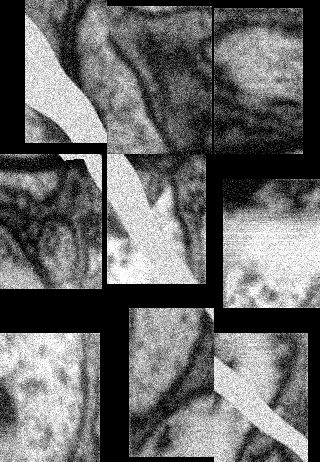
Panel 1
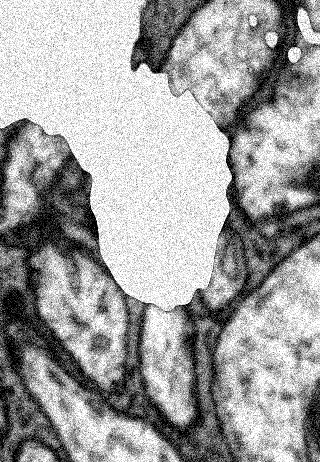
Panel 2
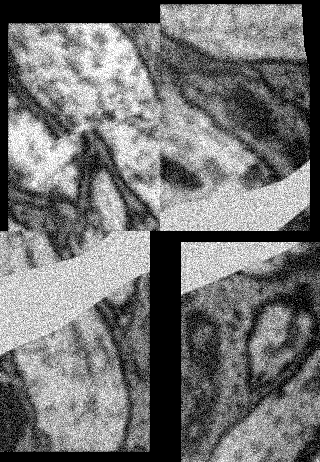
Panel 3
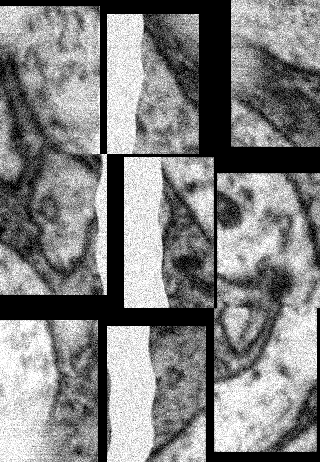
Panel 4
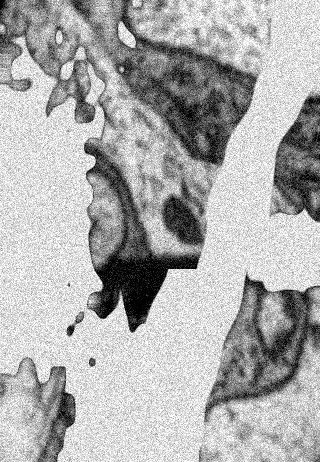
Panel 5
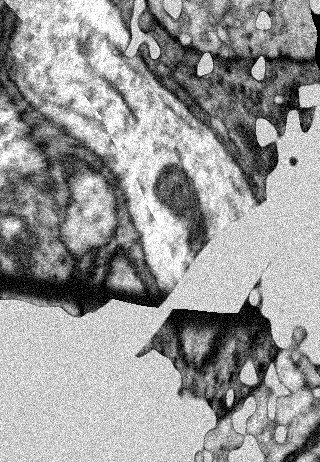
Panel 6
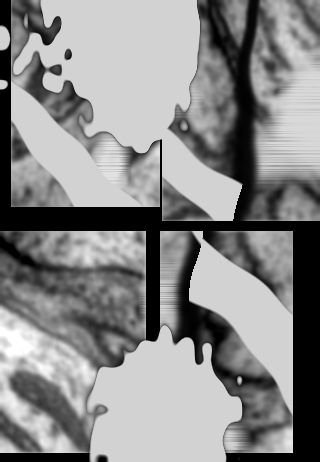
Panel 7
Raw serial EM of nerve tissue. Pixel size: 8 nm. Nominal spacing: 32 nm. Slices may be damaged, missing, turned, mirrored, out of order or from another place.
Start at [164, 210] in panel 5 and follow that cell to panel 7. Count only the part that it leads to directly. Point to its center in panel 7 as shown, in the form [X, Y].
[65, 405]

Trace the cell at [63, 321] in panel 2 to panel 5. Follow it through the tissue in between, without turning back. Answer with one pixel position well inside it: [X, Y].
[275, 313]

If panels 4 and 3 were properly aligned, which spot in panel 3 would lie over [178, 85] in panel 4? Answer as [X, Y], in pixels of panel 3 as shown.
[152, 87]

